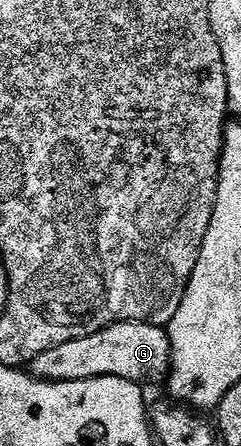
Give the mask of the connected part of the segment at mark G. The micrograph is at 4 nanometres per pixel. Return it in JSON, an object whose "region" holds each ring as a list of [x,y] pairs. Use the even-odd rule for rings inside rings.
{"region":[[[115,322],[93,336],[85,336],[81,340],[69,340],[69,344],[57,344],[57,348],[49,348],[49,352],[41,352],[41,356],[37,356],[29,364],[30,373],[45,382],[76,382],[101,376],[117,376],[140,384],[162,383],[170,369],[171,345],[166,329],[144,322]]]}

